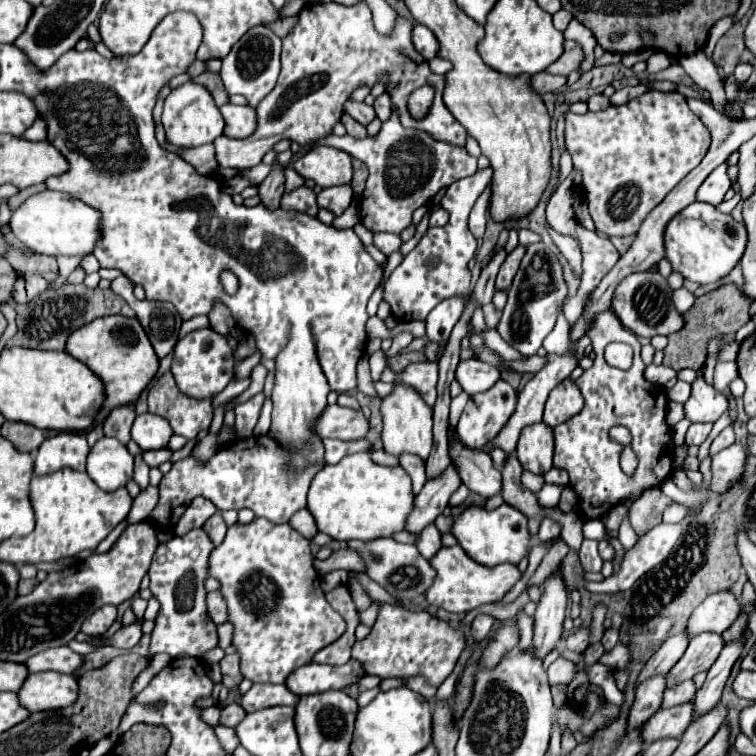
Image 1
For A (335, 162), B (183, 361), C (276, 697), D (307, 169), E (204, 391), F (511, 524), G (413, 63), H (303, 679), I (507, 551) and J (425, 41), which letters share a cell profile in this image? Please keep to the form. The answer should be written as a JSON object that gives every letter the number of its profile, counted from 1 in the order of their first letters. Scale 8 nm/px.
{"A":1,"B":2,"C":3,"D":1,"E":2,"F":4,"G":5,"H":6,"I":4,"J":7}

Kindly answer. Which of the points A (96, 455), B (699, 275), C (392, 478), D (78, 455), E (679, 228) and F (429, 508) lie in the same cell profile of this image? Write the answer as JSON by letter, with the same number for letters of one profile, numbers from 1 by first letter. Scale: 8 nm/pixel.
{"A":1,"B":2,"C":3,"D":4,"E":2,"F":5}

